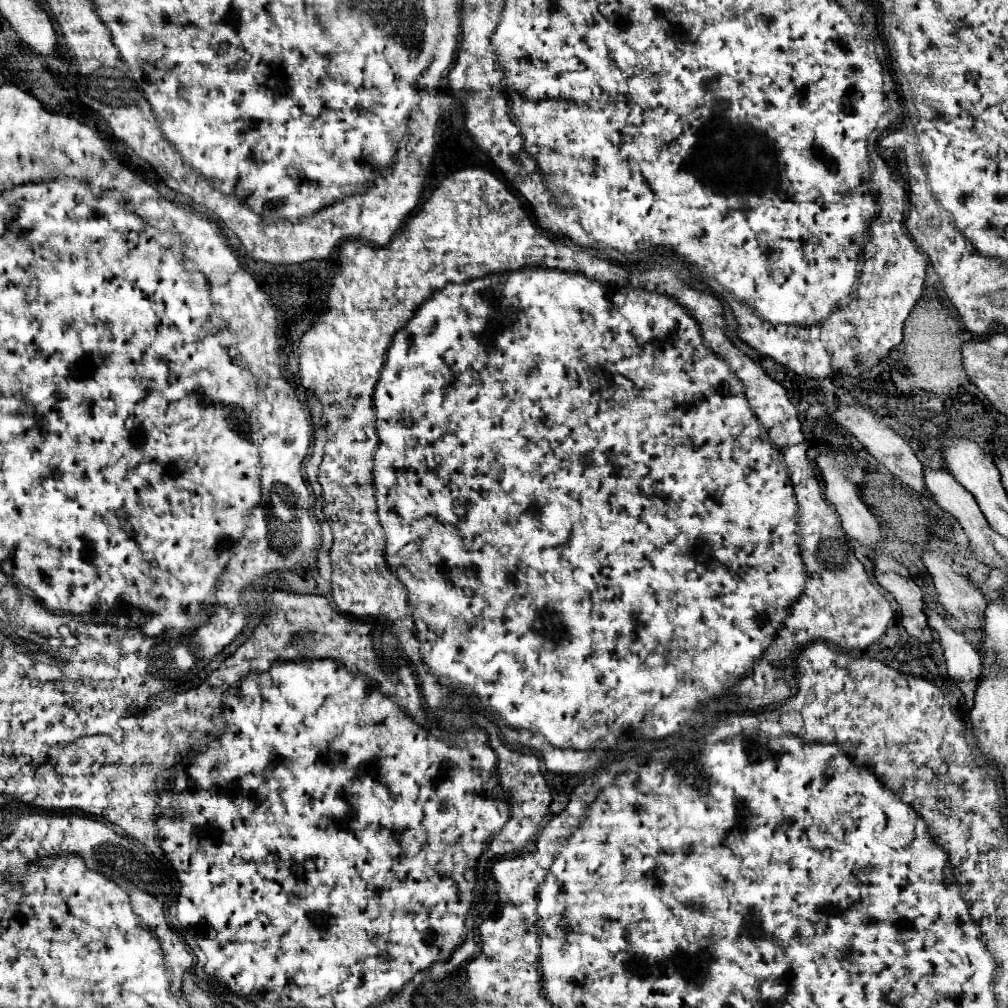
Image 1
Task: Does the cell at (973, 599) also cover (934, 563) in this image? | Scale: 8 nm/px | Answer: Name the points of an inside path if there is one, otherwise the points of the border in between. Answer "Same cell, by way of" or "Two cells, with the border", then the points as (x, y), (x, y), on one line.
Same cell, by way of (950, 588)

